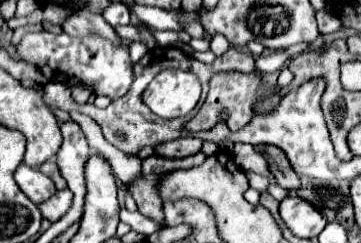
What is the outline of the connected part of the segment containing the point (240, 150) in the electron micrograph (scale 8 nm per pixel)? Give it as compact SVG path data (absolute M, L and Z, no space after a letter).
M235 143L233 159L245 171L253 171L266 177L271 176L266 159L261 153L256 152L250 144Z

